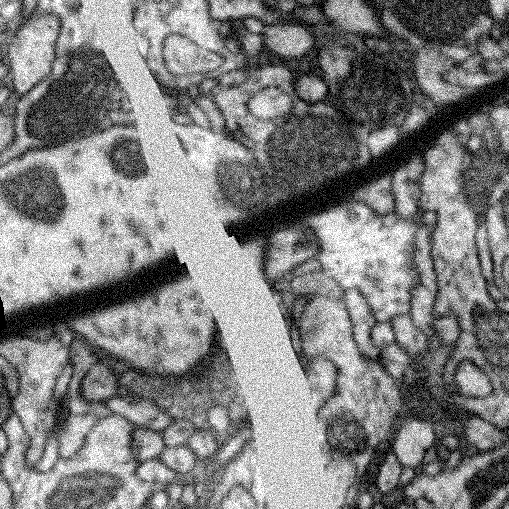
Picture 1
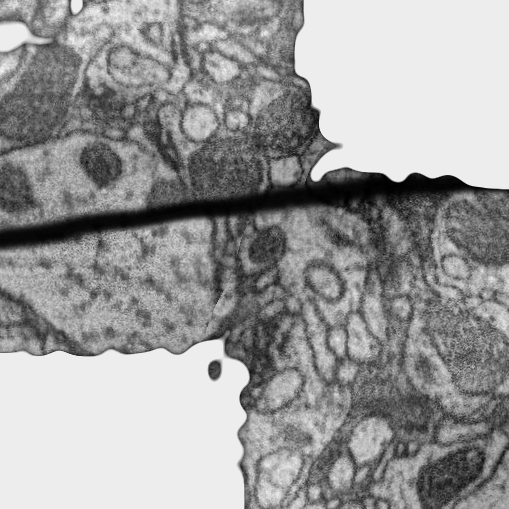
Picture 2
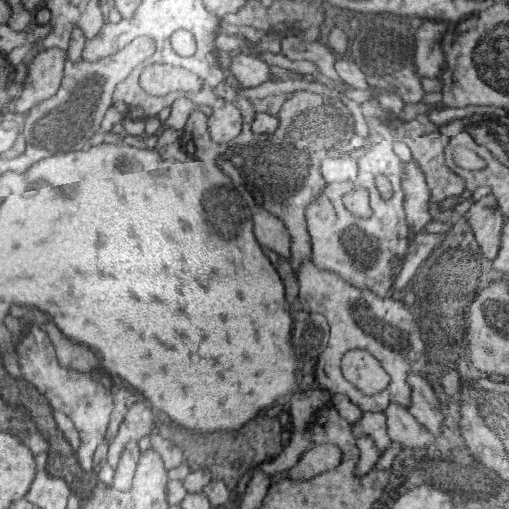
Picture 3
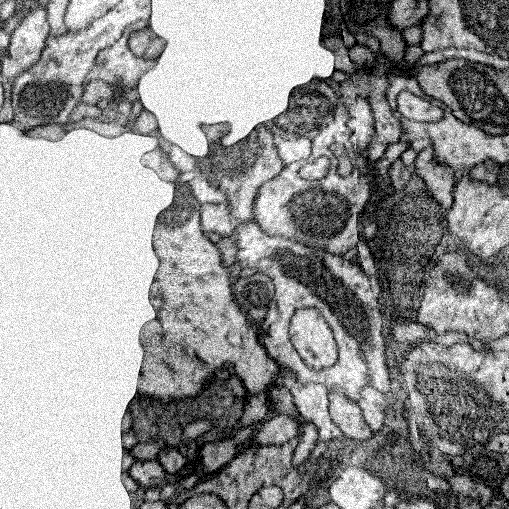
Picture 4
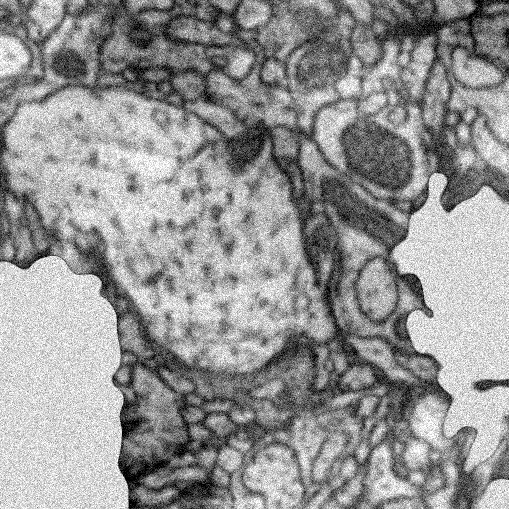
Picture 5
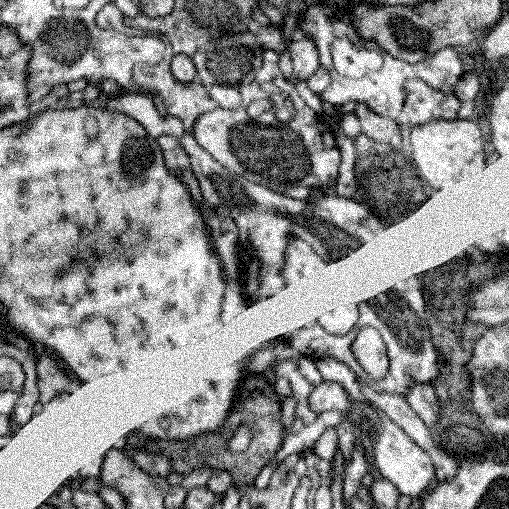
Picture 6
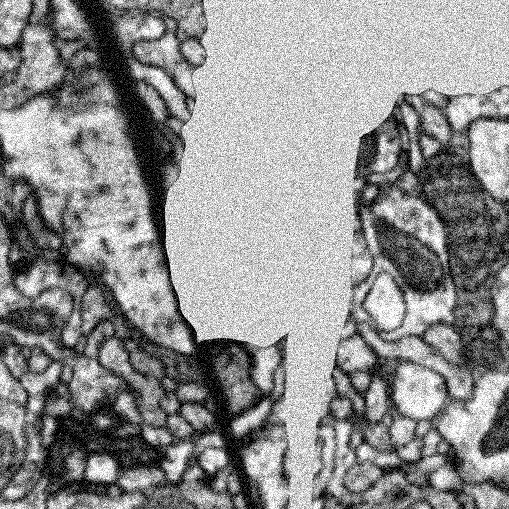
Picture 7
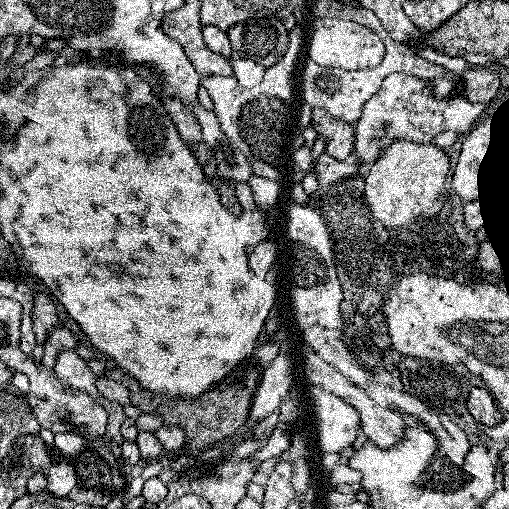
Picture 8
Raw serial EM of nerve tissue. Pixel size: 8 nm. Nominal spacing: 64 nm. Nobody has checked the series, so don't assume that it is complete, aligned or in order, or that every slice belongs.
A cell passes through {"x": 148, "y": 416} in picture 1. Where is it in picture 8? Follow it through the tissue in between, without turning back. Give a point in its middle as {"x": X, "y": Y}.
{"x": 114, "y": 391}

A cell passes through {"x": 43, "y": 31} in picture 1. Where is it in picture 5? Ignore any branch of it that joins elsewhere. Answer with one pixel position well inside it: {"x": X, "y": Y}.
{"x": 47, "y": 11}

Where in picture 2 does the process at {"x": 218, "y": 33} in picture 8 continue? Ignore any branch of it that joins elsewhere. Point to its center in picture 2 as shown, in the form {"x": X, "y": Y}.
{"x": 236, "y": 120}

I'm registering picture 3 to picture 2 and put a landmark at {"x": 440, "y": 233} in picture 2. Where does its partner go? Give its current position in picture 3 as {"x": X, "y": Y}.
{"x": 469, "y": 319}

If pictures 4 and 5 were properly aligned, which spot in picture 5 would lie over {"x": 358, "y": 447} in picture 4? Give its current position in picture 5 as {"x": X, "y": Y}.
{"x": 426, "y": 380}

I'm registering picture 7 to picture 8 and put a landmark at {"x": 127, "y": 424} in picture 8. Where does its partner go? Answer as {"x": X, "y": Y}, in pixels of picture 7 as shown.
{"x": 168, "y": 399}

